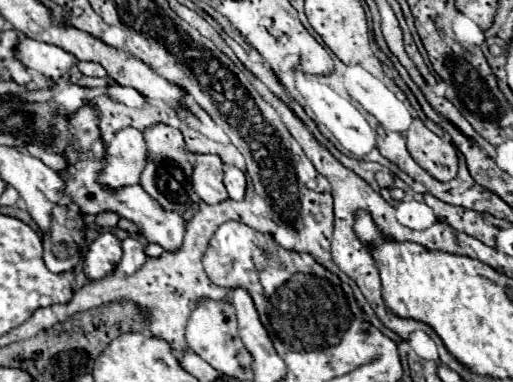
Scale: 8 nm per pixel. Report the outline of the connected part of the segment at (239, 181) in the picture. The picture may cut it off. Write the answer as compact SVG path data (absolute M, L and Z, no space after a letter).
M226 168L224 170L224 186L228 190L228 196L232 200L242 200L246 192L246 176L238 168Z

